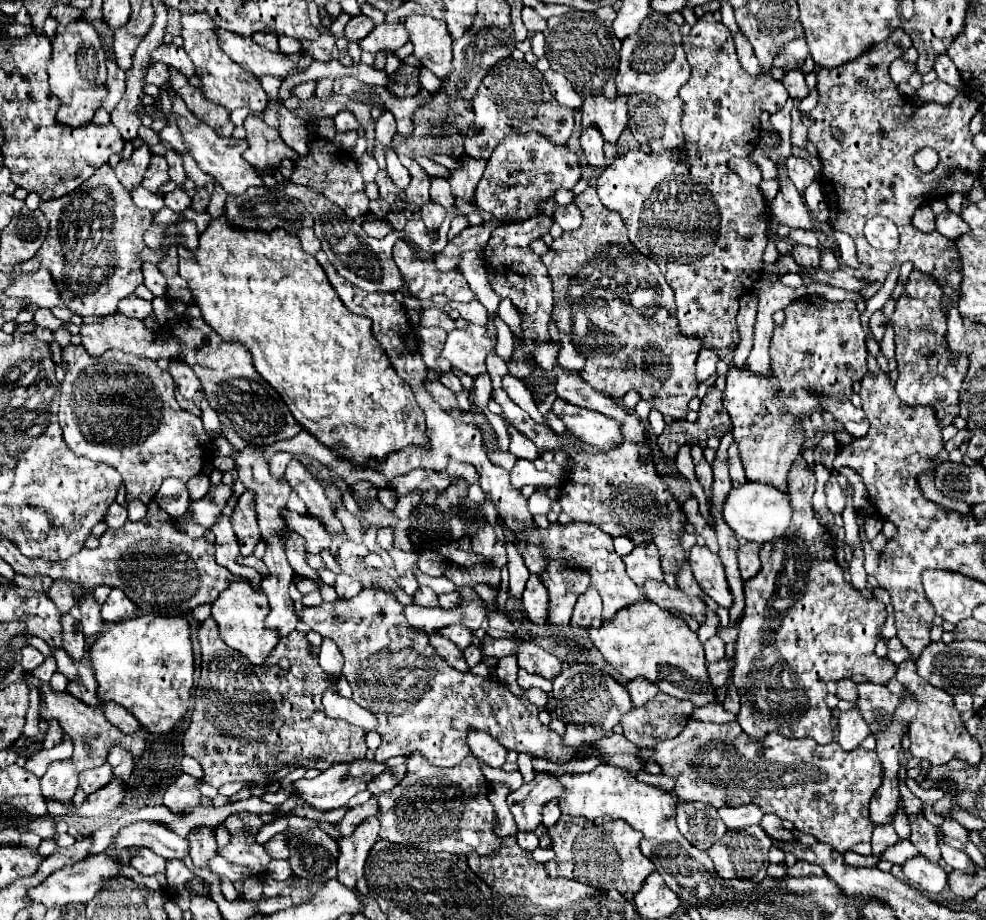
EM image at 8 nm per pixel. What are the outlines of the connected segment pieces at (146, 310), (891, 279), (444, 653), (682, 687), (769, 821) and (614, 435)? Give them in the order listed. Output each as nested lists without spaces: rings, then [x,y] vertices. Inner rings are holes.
[[[136,294],[120,300],[118,304],[118,312],[124,314],[126,318],[136,318],[136,320],[144,320],[152,314],[152,304],[148,300],[138,298]]]
[[[898,264],[892,268],[892,272],[888,274],[888,278],[886,278],[886,282],[884,282],[884,286],[870,298],[870,300],[866,300],[866,312],[862,314],[862,324],[864,324],[864,330],[866,330],[866,334],[870,334],[868,332],[868,316],[870,314],[874,314],[876,310],[880,310],[886,302],[888,302],[888,298],[890,298],[890,294],[892,294],[892,290],[894,290],[894,286],[896,286],[896,280],[898,280]]]
[[[434,632],[434,634],[428,634],[428,640],[430,640],[432,648],[436,650],[436,654],[438,654],[442,660],[446,660],[446,662],[448,662],[452,668],[456,668],[456,670],[468,672],[468,666],[466,666],[464,660],[462,660],[462,652],[460,652],[450,640],[444,640],[444,638],[438,636],[436,632]]]
[[[640,600],[618,610],[614,618],[602,624],[602,628],[588,630],[588,634],[592,644],[624,678],[632,680],[646,676],[648,680],[654,680],[664,694],[690,700],[694,706],[706,706],[716,700],[716,690],[710,684],[704,648],[698,642],[698,636],[682,618],[672,616],[668,610],[662,610],[648,600]]]
[[[764,814],[760,826],[762,826],[764,832],[766,832],[772,840],[776,840],[776,842],[790,842],[790,840],[794,840],[792,832],[790,832],[790,830],[784,830],[784,828],[782,828],[782,820],[776,818],[774,814]]]
[[[558,398],[554,400],[552,410],[574,438],[592,448],[610,448],[610,444],[618,444],[618,440],[622,440],[622,436],[618,436],[618,424],[614,424],[614,420],[606,420],[600,412],[590,412]]]

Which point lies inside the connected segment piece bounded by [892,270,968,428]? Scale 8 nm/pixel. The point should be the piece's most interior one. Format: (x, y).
(925, 377)

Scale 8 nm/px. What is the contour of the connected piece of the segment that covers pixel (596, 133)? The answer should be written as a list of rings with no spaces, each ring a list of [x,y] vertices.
[[[590,126],[586,130],[582,130],[580,134],[580,146],[584,150],[584,156],[588,158],[588,162],[596,168],[600,164],[604,164],[604,152],[602,152],[602,146],[604,146],[604,138],[600,134],[600,130],[596,126]]]

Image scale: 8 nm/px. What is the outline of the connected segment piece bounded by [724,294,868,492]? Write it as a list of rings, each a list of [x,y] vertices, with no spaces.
[[[806,294],[800,300],[790,302],[784,308],[784,314],[784,322],[774,328],[770,342],[770,358],[780,392],[774,392],[764,376],[736,366],[728,368],[724,392],[724,408],[734,424],[732,434],[740,444],[746,480],[770,484],[780,492],[786,490],[790,464],[798,458],[802,444],[806,442],[806,436],[796,426],[796,418],[810,414],[814,408],[822,408],[818,400],[810,398],[808,388],[848,400],[852,384],[862,380],[868,372],[864,330],[852,300],[830,302]]]

